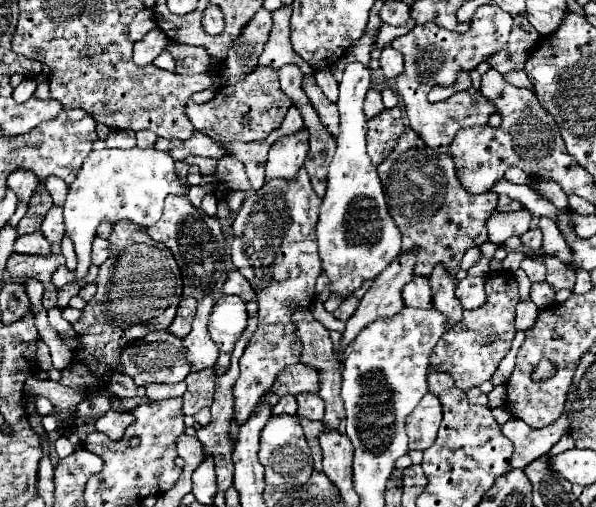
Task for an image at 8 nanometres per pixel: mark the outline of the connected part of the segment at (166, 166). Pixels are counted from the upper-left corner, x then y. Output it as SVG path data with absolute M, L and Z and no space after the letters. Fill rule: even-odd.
M105 148L93 150L85 158L75 182L69 186L67 202L63 206L65 234L71 238L79 260L75 270L75 282L79 284L79 288L85 286L83 282L91 266L91 242L95 238L97 226L105 220L131 220L143 228L152 226L161 219L167 194L185 196L187 186L183 186L179 176L175 174L175 160L169 158L169 154L163 150Z

